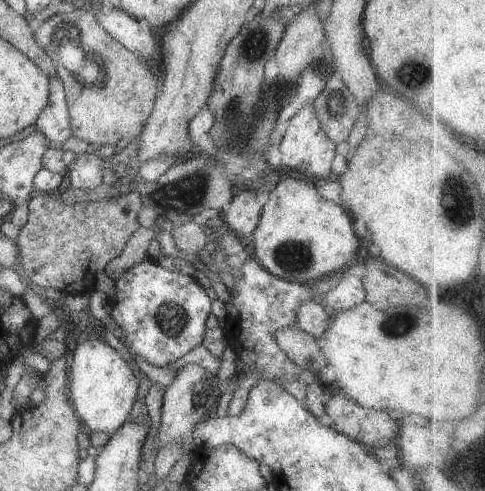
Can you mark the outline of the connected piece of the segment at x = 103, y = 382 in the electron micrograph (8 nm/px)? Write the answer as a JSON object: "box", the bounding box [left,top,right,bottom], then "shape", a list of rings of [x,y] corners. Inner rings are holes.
{"box":[69,338,138,435],"shape":[[[102,338],[77,344],[70,366],[69,400],[77,417],[92,430],[113,435],[130,420],[130,410],[138,394],[138,378],[124,358]]]}

